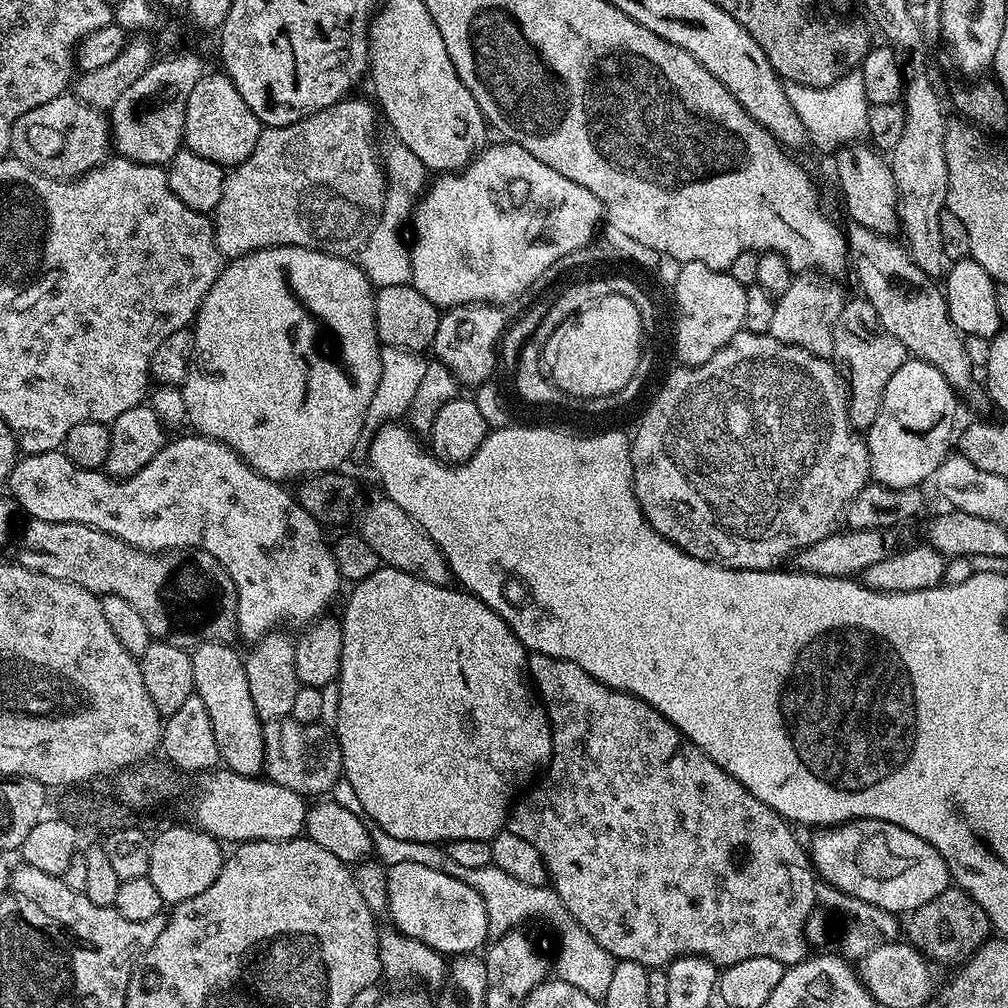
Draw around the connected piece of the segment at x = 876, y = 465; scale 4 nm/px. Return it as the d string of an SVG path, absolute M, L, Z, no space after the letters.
M909 358L902 366L898 366L894 378L886 385L886 394L882 394L882 406L878 410L878 418L866 430L866 443L872 467L871 479L878 484L891 488L920 488L923 480L931 481L936 475L938 466L950 454L954 444L956 424L956 399L958 393L946 382L942 370L938 370L930 362Z

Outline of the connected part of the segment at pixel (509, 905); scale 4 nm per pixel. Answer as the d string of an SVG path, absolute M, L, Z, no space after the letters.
M365 819L364 825L372 839L374 856L385 866L398 866L402 862L414 862L418 866L430 866L430 870L442 870L442 874L450 874L466 886L478 890L478 894L486 902L486 918L488 919L489 937L505 936L508 932L524 926L527 920L536 920L541 916L556 927L556 960L554 956L554 972L559 979L570 982L570 986L578 986L582 994L590 994L590 998L603 1001L606 990L614 975L616 957L610 955L570 913L558 898L556 889L551 886L526 886L526 882L518 882L518 878L510 878L506 870L498 870L493 863L478 866L475 870L466 870L459 862L454 862L448 852L439 844L426 842L410 842L402 838L394 838L394 834L386 834L382 826L373 820Z

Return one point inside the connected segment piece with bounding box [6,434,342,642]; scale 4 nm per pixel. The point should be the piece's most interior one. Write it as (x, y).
(196, 494)

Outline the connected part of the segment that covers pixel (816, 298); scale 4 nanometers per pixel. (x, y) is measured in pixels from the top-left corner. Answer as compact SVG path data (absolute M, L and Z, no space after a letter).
M823 274L797 275L790 290L776 297L774 319L770 321L768 335L778 338L778 342L810 350L816 356L831 357L834 353L834 326L846 303L846 295L836 284L839 283L830 282Z

